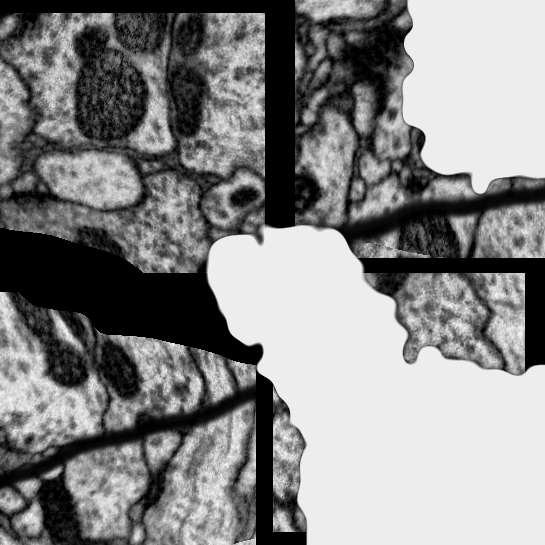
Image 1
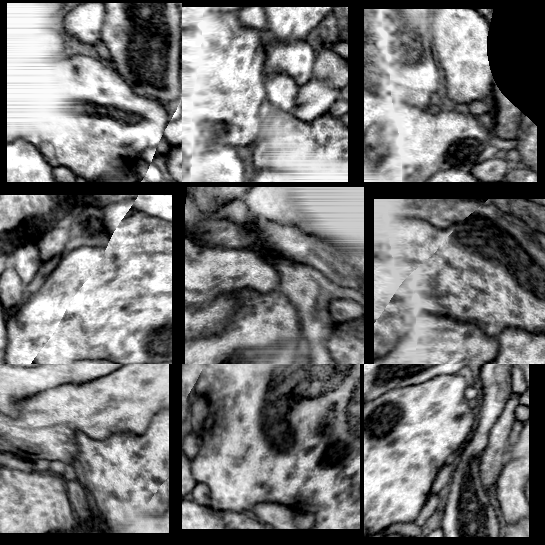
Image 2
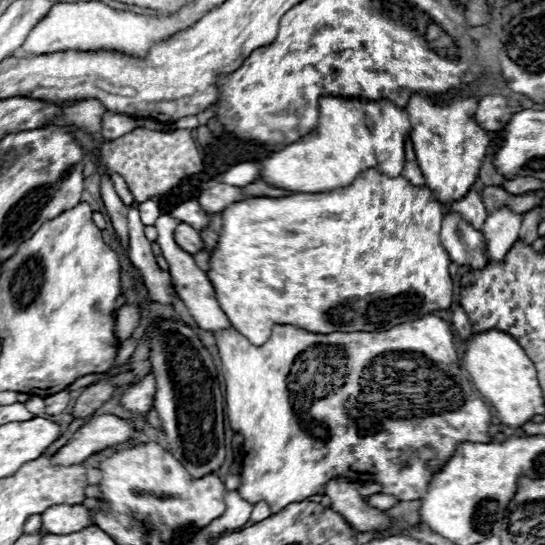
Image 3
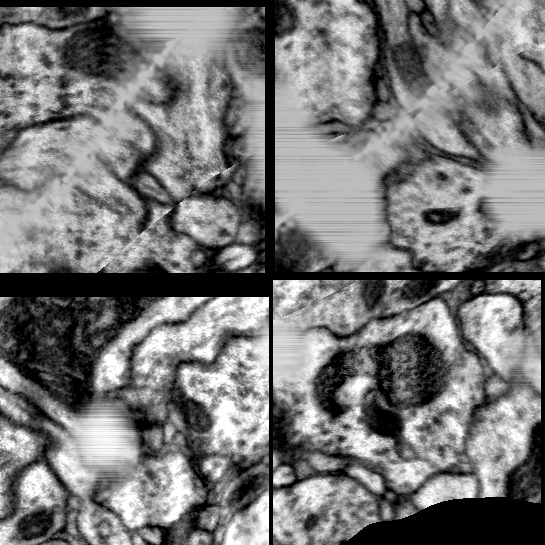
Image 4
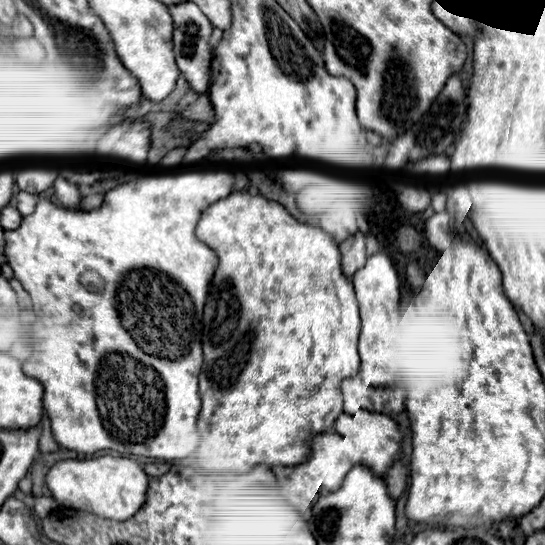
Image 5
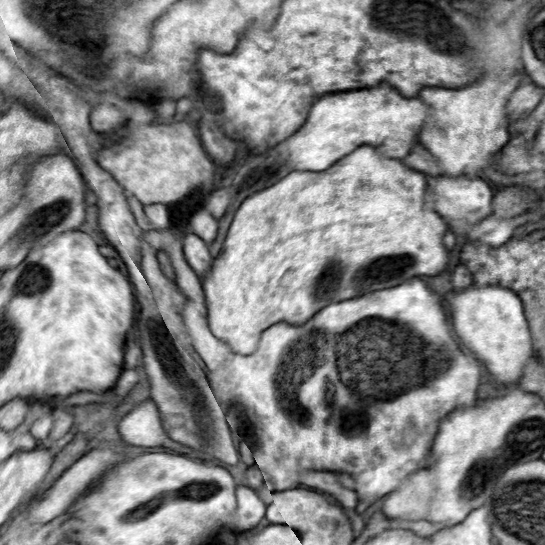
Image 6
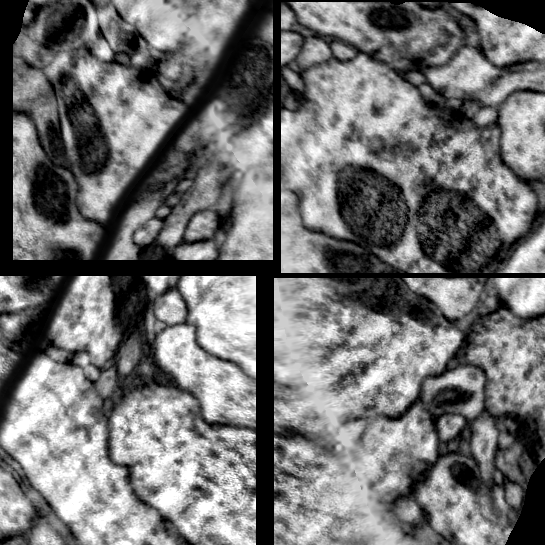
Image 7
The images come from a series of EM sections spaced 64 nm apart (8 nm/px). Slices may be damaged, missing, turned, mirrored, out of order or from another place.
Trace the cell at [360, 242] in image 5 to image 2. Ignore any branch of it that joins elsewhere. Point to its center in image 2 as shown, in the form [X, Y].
[52, 242]

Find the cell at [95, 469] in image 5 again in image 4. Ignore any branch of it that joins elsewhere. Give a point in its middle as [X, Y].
[491, 320]

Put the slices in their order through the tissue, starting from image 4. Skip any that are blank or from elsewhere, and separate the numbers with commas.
4, 6, 2, 3, 1, 7, 5

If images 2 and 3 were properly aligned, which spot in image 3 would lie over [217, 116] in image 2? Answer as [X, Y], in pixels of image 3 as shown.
[413, 285]

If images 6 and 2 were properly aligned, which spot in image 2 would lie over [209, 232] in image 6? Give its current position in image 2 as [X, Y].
[28, 272]

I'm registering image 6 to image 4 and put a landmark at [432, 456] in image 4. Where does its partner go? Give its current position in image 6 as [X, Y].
[398, 456]

